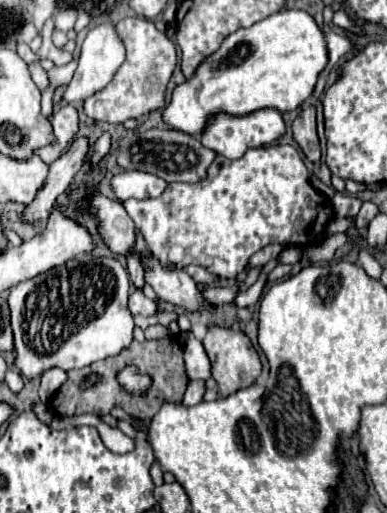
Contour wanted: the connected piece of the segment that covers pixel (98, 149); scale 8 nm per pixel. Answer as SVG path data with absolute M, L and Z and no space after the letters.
M104 132L102 136L94 143L94 153L92 153L92 163L98 163L111 148L111 136L110 133Z

